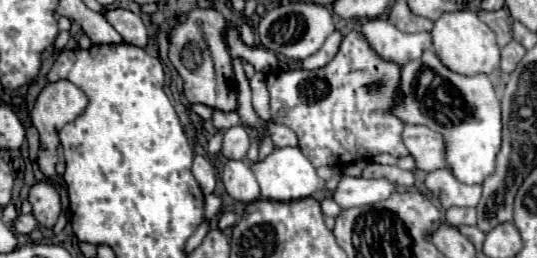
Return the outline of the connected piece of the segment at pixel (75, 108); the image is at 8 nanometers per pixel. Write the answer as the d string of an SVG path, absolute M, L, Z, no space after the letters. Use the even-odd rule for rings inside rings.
M59 80L59 82L53 82L53 84L47 84L33 110L31 110L31 122L33 126L37 128L39 132L39 142L41 142L41 148L39 148L39 154L37 154L37 164L41 168L41 172L49 178L57 176L55 172L55 164L57 164L57 154L59 154L59 130L69 124L71 120L79 118L87 108L87 96L81 88L77 88L75 84L71 84L69 80Z

